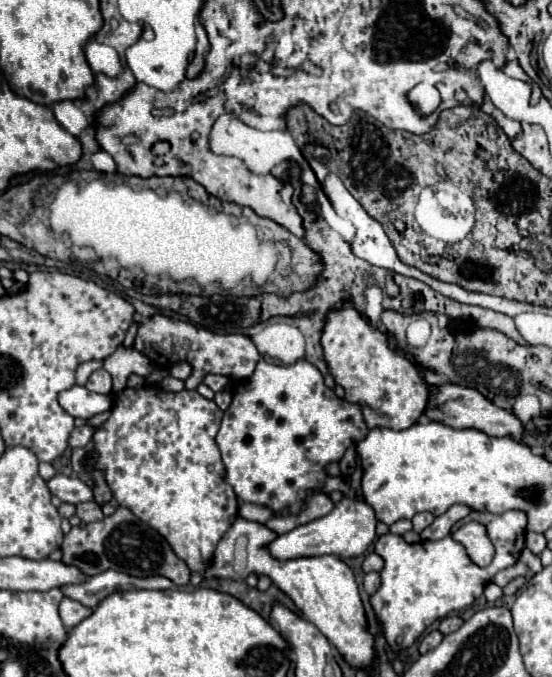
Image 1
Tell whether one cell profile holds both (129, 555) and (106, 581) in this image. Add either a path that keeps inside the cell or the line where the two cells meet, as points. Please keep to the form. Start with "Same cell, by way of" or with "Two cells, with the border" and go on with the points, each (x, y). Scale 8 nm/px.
Two cells, with the border (89, 577), (98, 575), (100, 572), (106, 572), (106, 570), (117, 570), (118, 572), (125, 572), (130, 576), (142, 578), (146, 576), (163, 576)

